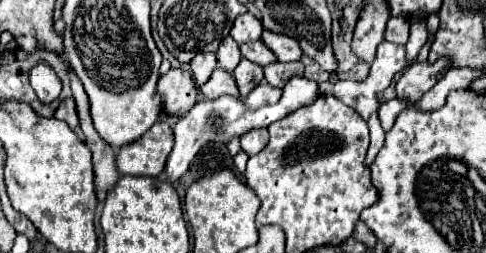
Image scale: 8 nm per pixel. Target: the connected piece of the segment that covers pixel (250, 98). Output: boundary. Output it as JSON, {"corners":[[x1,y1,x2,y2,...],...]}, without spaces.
{"corners":[[259,83,245,99,245,105,249,109,259,109,263,105,271,105,271,103,277,103,281,99,281,89,277,87,271,87,267,83]]}

